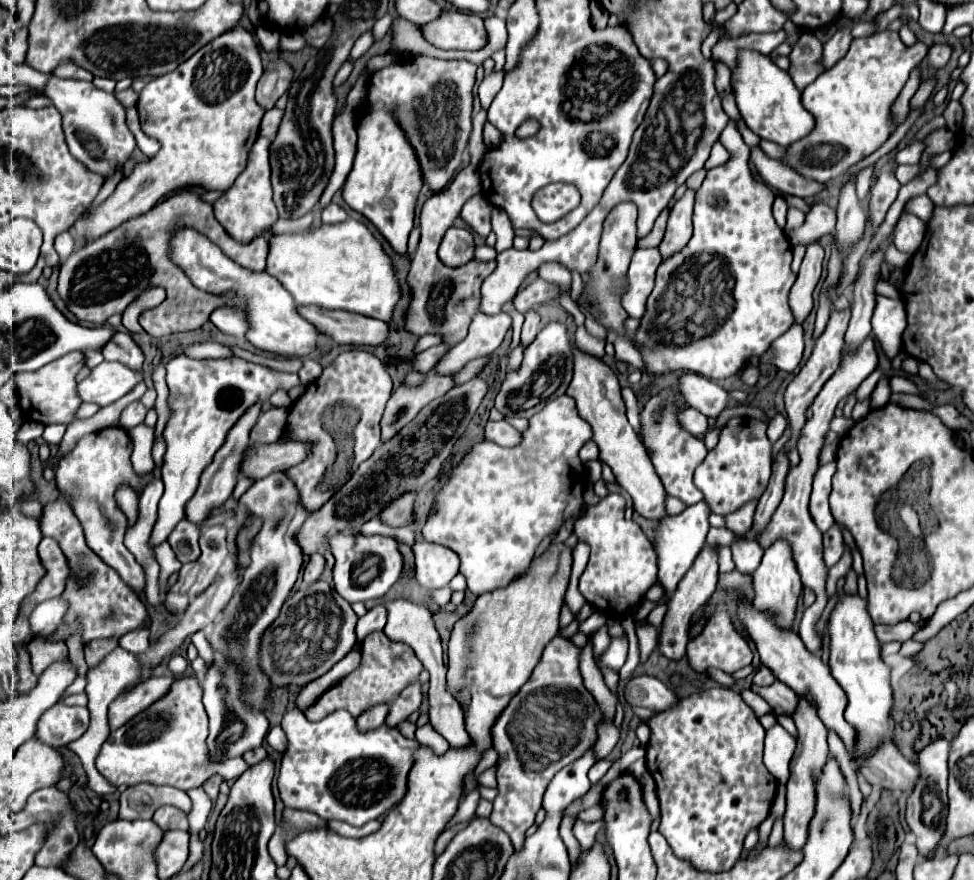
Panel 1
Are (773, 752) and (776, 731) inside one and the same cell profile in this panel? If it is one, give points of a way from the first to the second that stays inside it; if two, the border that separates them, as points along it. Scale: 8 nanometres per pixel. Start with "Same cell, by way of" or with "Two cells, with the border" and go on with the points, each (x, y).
Same cell, by way of (776, 753)

